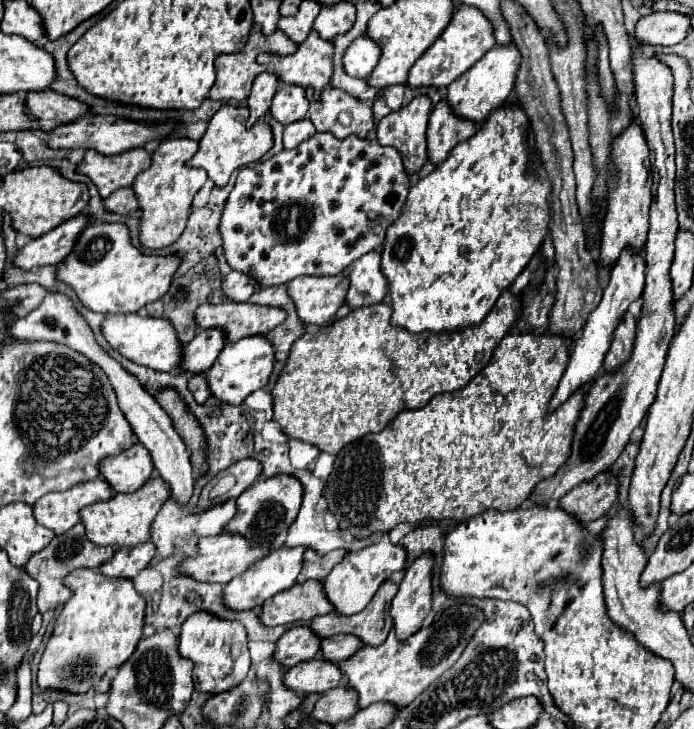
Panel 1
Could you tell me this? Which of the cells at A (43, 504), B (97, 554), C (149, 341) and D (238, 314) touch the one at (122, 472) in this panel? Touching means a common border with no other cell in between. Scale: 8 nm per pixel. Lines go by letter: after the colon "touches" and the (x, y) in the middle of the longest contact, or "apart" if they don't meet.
A: touches (107, 483)
B: apart
C: apart
D: apart

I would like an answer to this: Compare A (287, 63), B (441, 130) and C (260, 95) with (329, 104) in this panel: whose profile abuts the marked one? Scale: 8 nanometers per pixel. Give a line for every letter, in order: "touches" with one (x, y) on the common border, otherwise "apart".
A: touches (321, 91)
B: apart
C: apart

